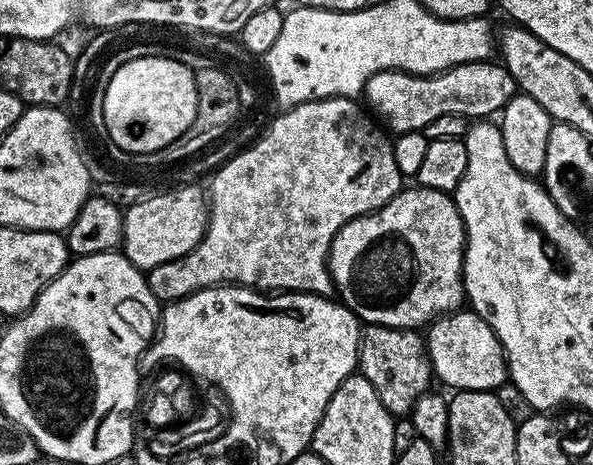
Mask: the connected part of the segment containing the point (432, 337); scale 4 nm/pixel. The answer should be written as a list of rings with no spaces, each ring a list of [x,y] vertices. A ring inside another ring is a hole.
[[[457,311],[437,317],[427,326],[426,348],[435,380],[449,385],[449,390],[495,391],[509,380],[508,358],[504,356],[502,343],[494,335],[492,328],[477,313]]]

